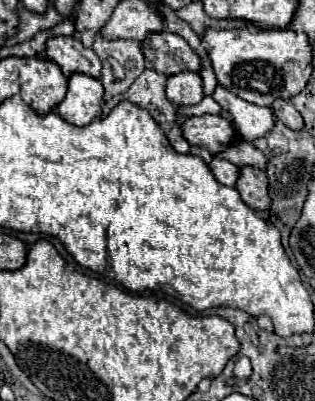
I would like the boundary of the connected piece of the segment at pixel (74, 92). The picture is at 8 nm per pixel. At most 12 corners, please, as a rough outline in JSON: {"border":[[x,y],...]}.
{"border":[[70,75],[56,109],[70,125],[88,125],[102,113],[102,83]]}

